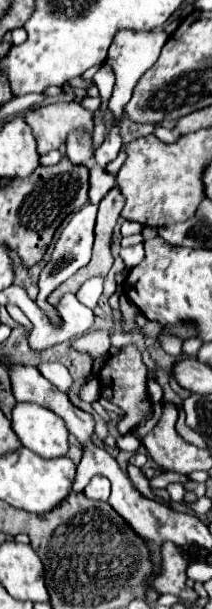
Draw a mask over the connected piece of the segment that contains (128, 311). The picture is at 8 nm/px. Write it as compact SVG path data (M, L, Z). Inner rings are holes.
M121 295L121 313L123 313L123 319L125 319L125 331L131 331L135 325L135 313L137 313L137 307L135 303L131 303L127 299L127 295Z

